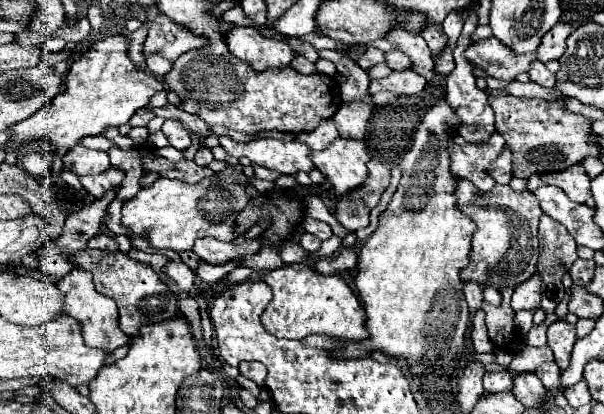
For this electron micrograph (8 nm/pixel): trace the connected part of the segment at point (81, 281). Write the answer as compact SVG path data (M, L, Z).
M73 269L71 273L67 273L59 283L57 283L59 291L65 293L65 313L75 317L81 323L81 331L83 331L83 339L89 347L97 347L97 349L105 349L105 351L115 351L123 345L127 345L131 339L119 329L119 321L117 321L117 305L115 301L111 301L109 297L101 295L95 291L93 283L91 283L91 273L83 271L83 269Z

